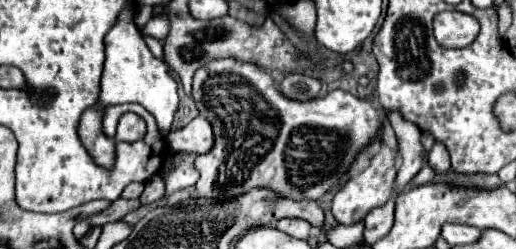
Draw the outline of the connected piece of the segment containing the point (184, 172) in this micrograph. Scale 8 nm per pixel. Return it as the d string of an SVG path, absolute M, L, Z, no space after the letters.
M175 156L175 170L171 172L171 176L167 178L167 192L177 192L181 188L187 188L187 186L193 186L199 178L197 170L193 168L193 158L195 156L187 156L187 158L177 158Z

